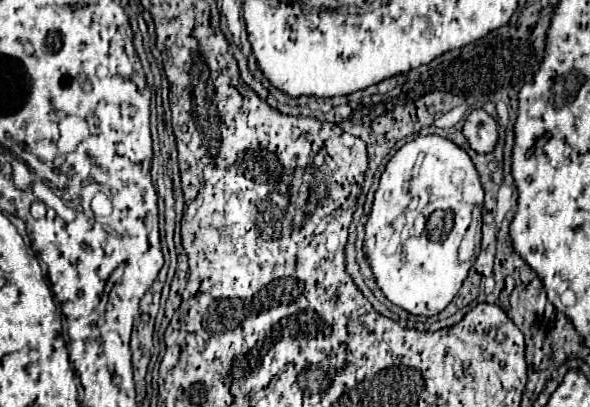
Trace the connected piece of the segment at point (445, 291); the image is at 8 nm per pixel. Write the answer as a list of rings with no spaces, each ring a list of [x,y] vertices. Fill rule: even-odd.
[[[435,134],[419,135],[415,140],[403,144],[391,156],[391,160],[385,166],[385,172],[381,174],[381,180],[373,198],[373,208],[365,224],[365,242],[363,242],[363,252],[367,256],[375,282],[381,288],[381,292],[387,296],[387,300],[391,300],[401,310],[409,314],[417,314],[417,316],[437,316],[449,306],[449,302],[459,292],[471,268],[471,262],[459,260],[457,250],[473,220],[475,206],[481,206],[481,204],[483,204],[483,188],[479,182],[479,174],[471,158],[467,156],[467,152],[455,146],[451,140],[435,136]],[[437,210],[451,212],[453,224],[451,226],[427,224],[429,216]]]

